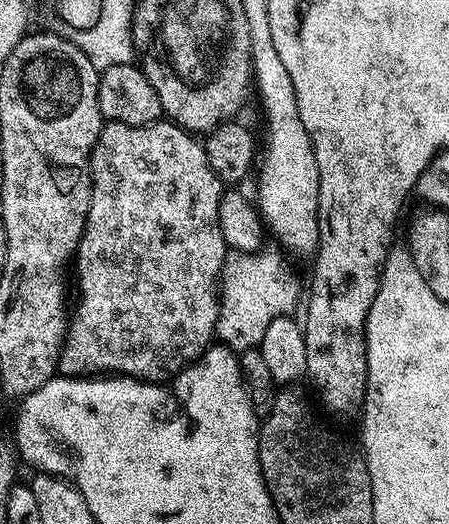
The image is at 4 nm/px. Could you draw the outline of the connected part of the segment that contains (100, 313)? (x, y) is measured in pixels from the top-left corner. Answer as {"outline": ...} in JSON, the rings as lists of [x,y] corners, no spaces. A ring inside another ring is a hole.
{"outline":[[[158,120],[146,126],[118,122],[105,122],[102,125],[93,152],[89,156],[89,177],[93,179],[93,191],[85,231],[75,255],[77,286],[81,289],[81,299],[77,302],[77,311],[72,311],[69,329],[65,332],[65,342],[61,345],[61,359],[57,361],[57,369],[64,377],[124,376],[140,378],[143,382],[165,384],[176,379],[181,371],[194,365],[214,341],[219,305],[219,279],[227,257],[227,247],[219,228],[219,202],[223,193],[223,183],[215,176],[215,172],[211,172],[204,145],[193,138],[196,137],[190,131],[168,120]]]}

